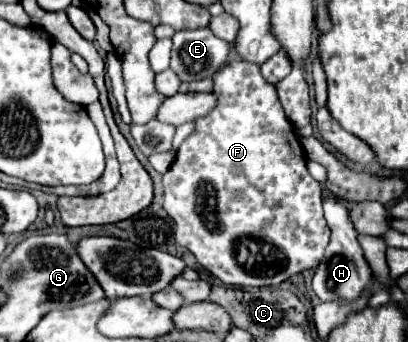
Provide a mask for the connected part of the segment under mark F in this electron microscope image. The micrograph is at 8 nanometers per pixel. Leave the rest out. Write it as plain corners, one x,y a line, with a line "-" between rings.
230,61
224,65
222,71
214,75
214,93
218,93
218,105
206,115
196,121
196,133
190,135
178,149
176,159
172,167
164,173
164,209
176,223
176,243
186,247
194,253
196,261
210,271
214,277
218,277
226,285
236,287
276,287
284,281
288,281
292,275
298,275
306,269
316,269
320,259
324,257
324,249
328,247
330,239
330,227
326,225
326,219
322,215
322,185
310,177
306,169
306,155
304,149
294,133
292,123
288,123
288,117
284,115
284,109
280,107
280,101
276,99
276,89
270,85
262,73
260,67
248,61

